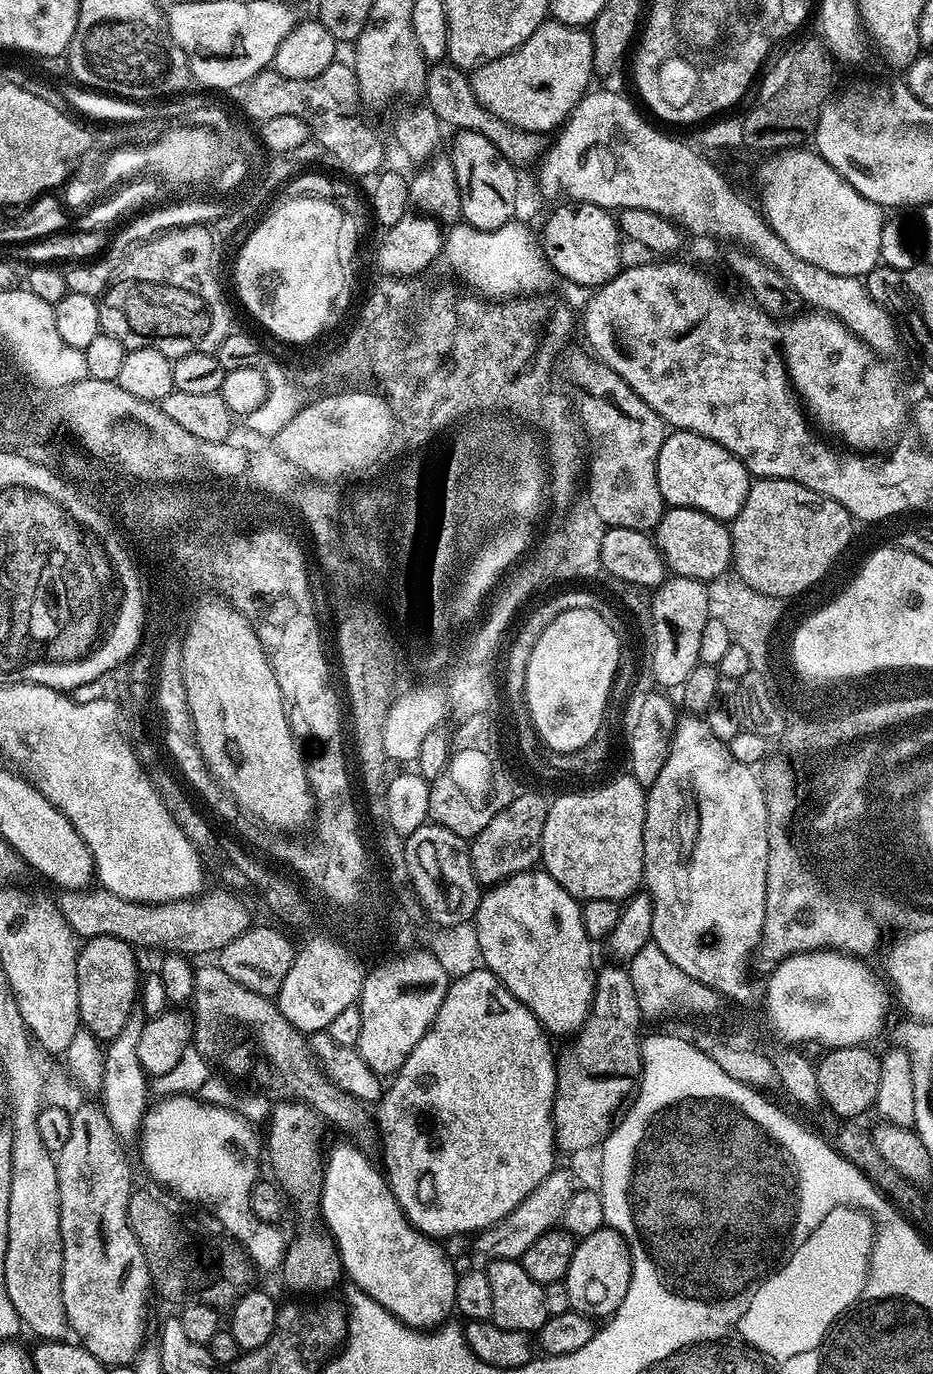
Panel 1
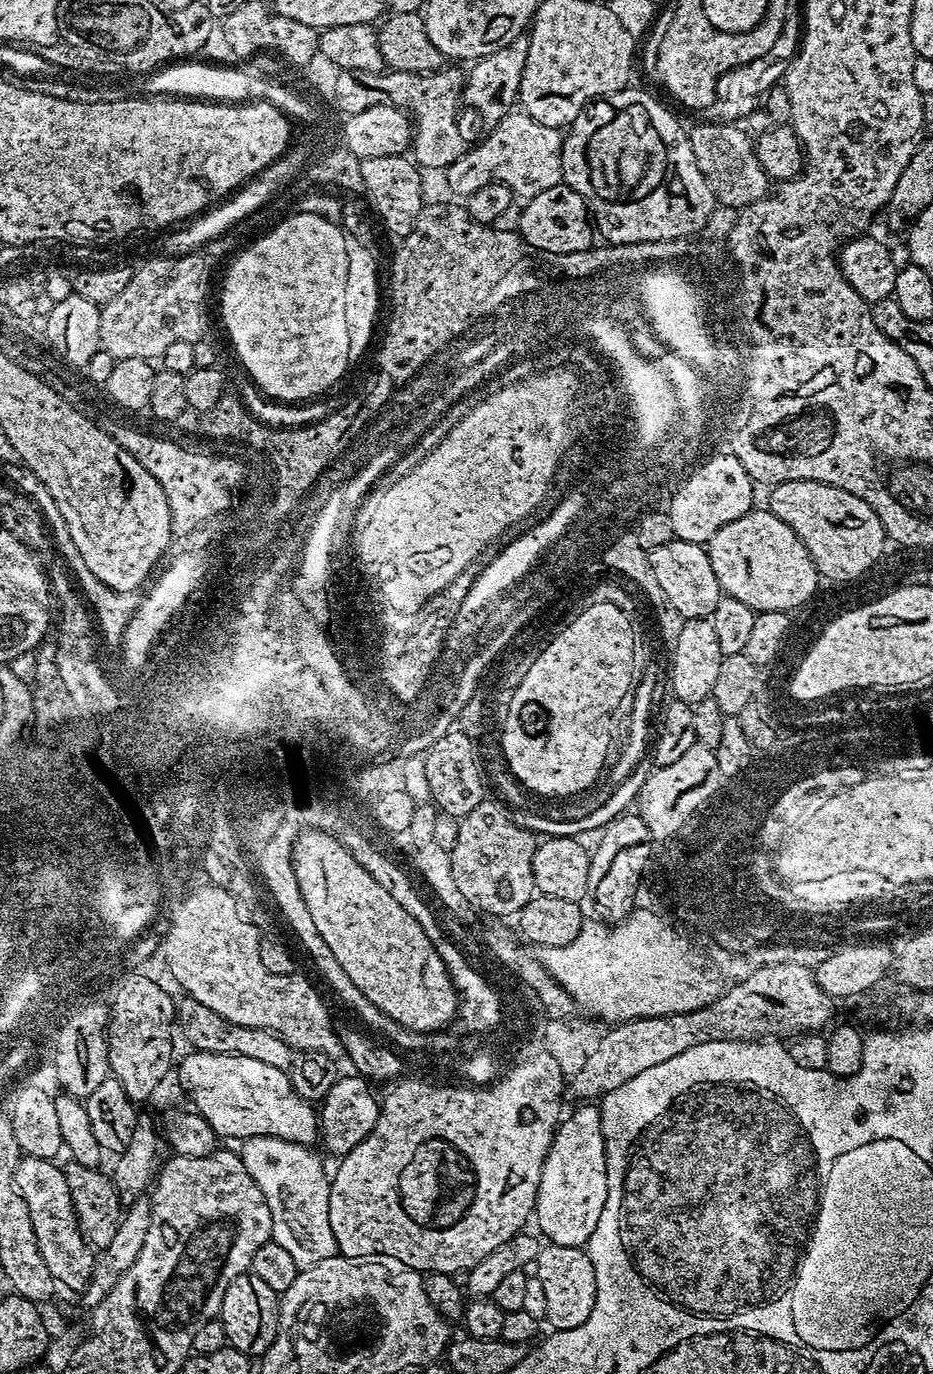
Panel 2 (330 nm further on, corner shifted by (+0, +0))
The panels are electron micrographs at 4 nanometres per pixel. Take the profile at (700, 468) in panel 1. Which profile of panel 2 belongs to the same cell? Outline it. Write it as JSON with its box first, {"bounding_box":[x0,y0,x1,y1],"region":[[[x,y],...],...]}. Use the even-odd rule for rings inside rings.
{"bounding_box":[668,454,754,545],"region":[[[728,454],[723,460],[711,460],[708,463],[708,468],[703,468],[700,474],[692,476],[692,481],[684,484],[684,492],[680,492],[676,496],[676,505],[668,514],[673,537],[686,542],[707,545],[708,540],[714,538],[714,534],[718,534],[718,530],[722,530],[722,526],[726,526],[730,522],[742,518],[747,512],[753,511],[752,488],[754,489],[752,475],[744,469],[742,462],[738,462],[736,456]]]}

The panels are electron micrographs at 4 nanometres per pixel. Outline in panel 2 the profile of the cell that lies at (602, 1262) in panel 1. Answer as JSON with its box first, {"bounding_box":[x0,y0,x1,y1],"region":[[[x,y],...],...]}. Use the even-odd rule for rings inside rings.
{"bounding_box":[534,1243,596,1332],"region":[[[545,1243],[537,1254],[534,1263],[534,1274],[542,1282],[546,1293],[546,1324],[549,1329],[561,1332],[574,1330],[590,1318],[596,1301],[596,1279],[594,1266],[584,1248],[571,1248]]]}

